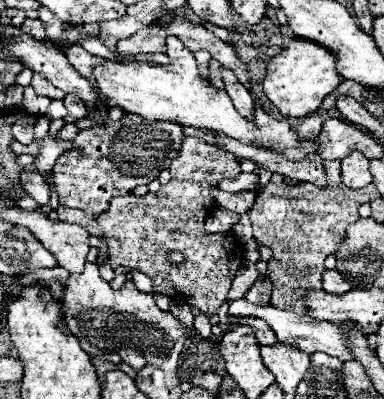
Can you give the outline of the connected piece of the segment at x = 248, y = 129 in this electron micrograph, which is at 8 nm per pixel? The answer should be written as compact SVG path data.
M167 37L167 57L169 57L167 65L105 61L99 67L95 67L93 75L97 79L101 95L117 103L125 113L137 113L147 119L173 121L179 125L193 125L197 129L215 129L241 143L257 145L269 151L273 149L275 153L281 153L287 159L305 159L305 155L309 153L319 153L317 137L315 139L299 137L291 123L273 119L261 107L255 107L253 119L245 119L243 115L239 115L229 95L201 77L193 53L179 39Z

